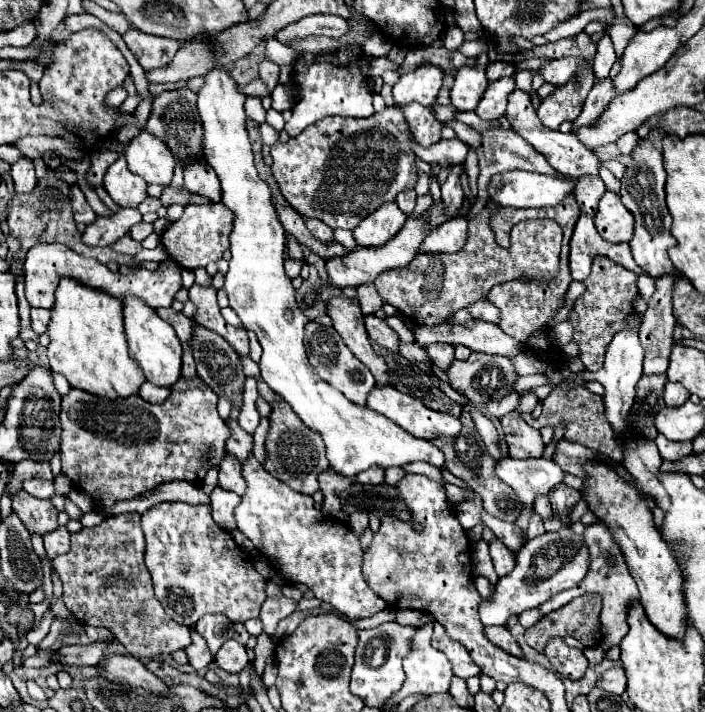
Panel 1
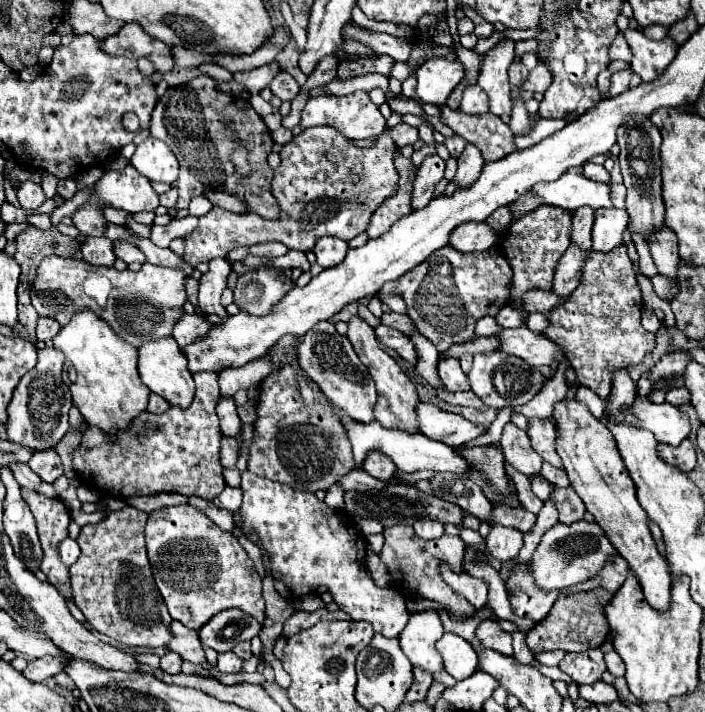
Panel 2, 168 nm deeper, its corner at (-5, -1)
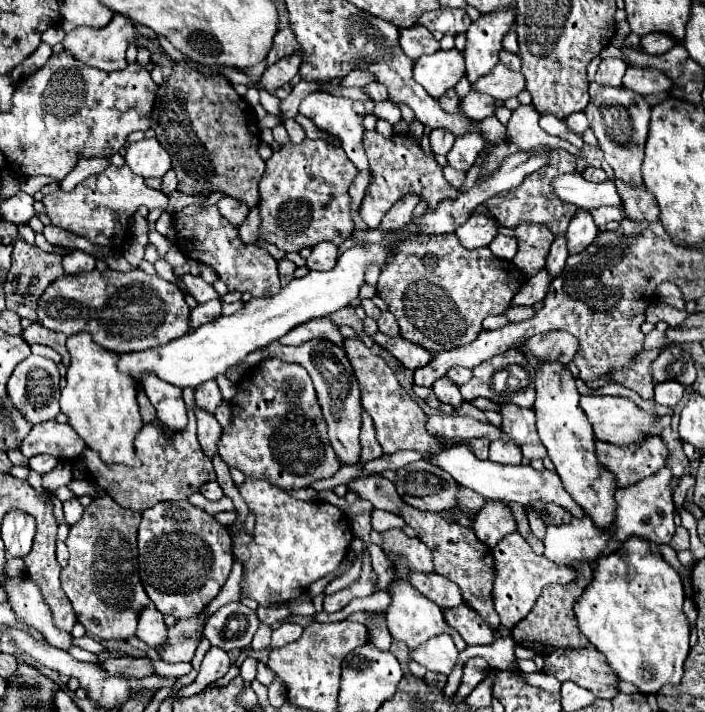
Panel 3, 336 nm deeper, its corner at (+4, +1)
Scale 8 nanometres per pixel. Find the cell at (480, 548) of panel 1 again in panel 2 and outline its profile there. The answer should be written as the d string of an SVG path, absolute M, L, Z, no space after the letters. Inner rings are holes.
M448 567L442 569L442 577L444 581L454 589L454 593L466 597L466 601L470 601L470 605L474 605L476 609L482 609L486 605L486 595L488 595L488 585L482 579L470 577L466 571L462 573L454 573Z

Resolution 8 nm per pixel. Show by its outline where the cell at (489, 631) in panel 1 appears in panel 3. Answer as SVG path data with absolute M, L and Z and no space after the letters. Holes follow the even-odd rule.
M469 605L453 607L445 611L445 621L465 639L467 645L491 645L495 641L495 631L473 611Z

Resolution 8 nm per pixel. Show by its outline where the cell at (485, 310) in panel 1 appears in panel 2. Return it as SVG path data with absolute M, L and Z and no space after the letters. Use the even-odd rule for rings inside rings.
M506 305L496 315L496 321L502 327L522 327L522 325L526 325L526 315L524 313L518 313L518 309L514 309L512 305Z

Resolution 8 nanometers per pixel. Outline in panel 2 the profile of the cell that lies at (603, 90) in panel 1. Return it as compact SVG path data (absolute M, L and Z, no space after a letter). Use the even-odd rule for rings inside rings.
M624 69L624 71L618 71L612 75L612 85L610 85L610 93L612 95L620 95L628 89L630 85L630 79L632 79L632 69Z

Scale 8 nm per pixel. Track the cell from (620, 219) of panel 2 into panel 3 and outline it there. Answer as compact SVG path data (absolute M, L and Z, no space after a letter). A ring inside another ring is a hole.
M577 209L577 215L571 219L569 229L569 253L579 253L583 251L593 239L599 235L599 227L593 221L593 215L587 209Z

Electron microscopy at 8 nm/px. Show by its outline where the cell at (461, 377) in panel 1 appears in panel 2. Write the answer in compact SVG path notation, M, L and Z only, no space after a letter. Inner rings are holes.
M494 351L488 355L474 355L474 365L472 371L468 373L468 379L472 391L484 401L484 405L494 409L528 403L544 387L546 381L546 377L540 371L526 365L526 361L522 361L520 357L510 357L502 351Z

